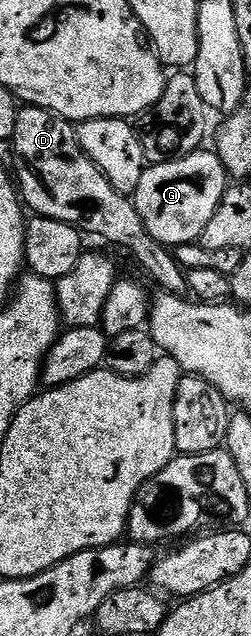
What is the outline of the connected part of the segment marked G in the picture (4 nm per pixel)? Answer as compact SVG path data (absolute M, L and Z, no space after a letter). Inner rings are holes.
M197 151L177 161L148 165L134 194L134 204L146 231L155 241L175 247L199 242L206 223L218 211L230 178L222 167L222 159L214 151Z

